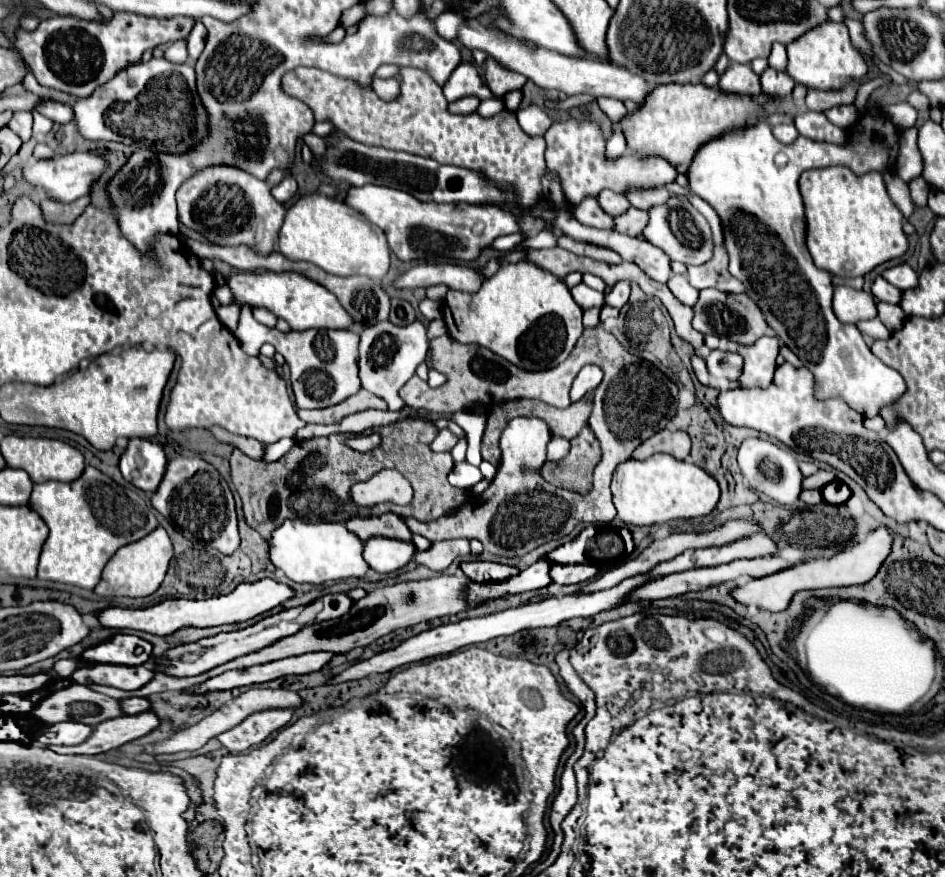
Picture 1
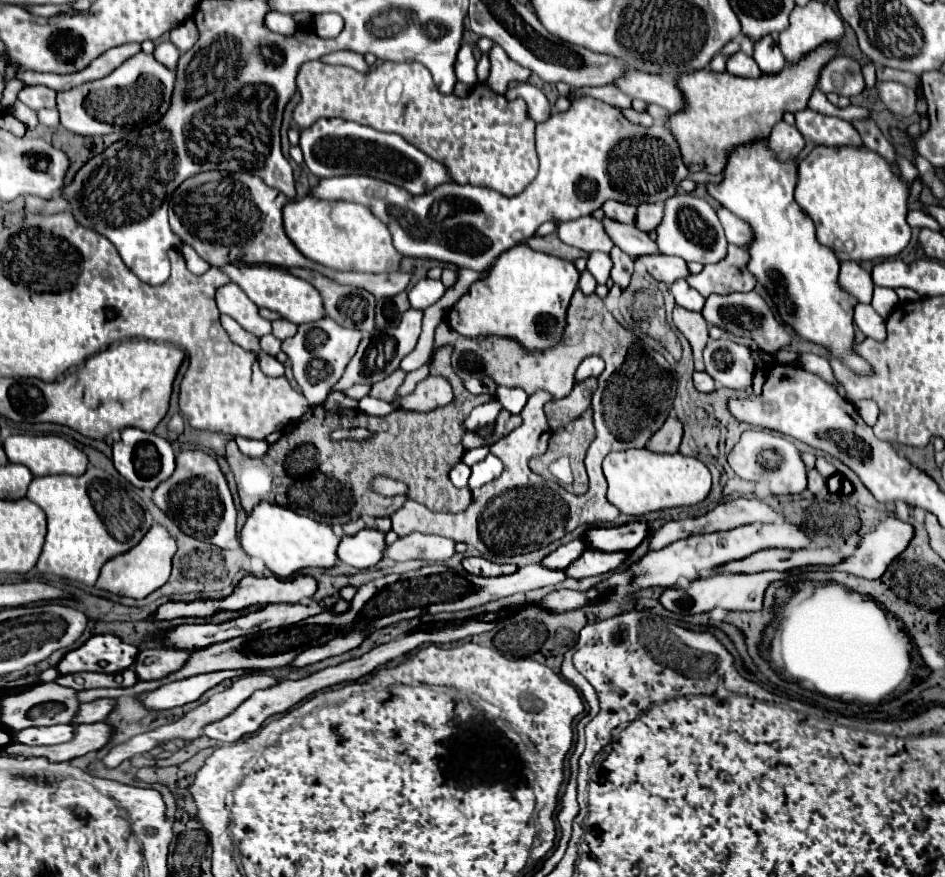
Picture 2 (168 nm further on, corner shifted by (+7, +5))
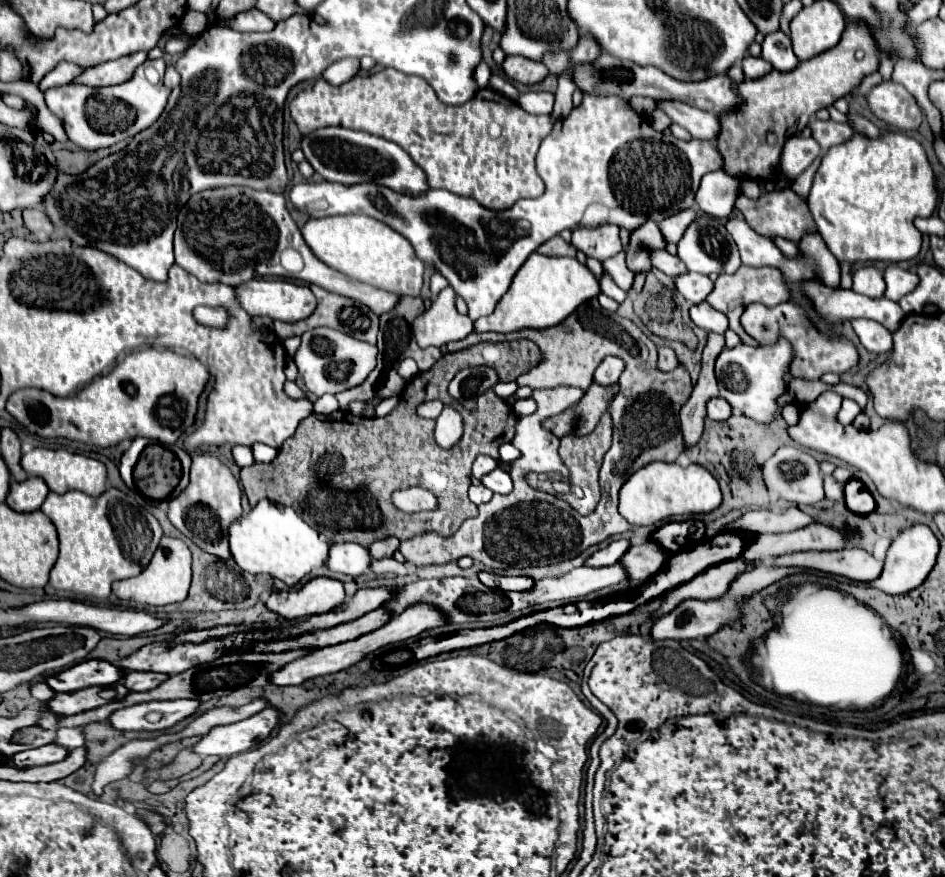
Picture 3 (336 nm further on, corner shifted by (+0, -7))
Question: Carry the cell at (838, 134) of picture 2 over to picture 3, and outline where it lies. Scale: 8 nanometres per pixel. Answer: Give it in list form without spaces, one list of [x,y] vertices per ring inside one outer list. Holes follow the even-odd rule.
[[[813,118],[809,122],[809,128],[813,132],[813,138],[819,142],[823,154],[831,146],[843,144],[843,142],[847,142],[855,134],[849,124],[839,124],[839,122],[833,122],[833,120],[817,120],[817,118]]]

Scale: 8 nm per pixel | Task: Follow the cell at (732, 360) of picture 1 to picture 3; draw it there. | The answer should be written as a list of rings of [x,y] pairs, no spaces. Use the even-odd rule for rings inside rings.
[[[777,338],[775,344],[767,346],[745,346],[725,348],[715,362],[715,376],[719,382],[719,394],[725,398],[733,410],[739,410],[747,418],[759,424],[771,424],[779,414],[777,398],[785,394],[785,374],[793,360],[793,346],[787,338]]]

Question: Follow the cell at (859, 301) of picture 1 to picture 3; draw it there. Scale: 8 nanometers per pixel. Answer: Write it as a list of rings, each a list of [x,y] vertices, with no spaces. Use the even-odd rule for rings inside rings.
[[[863,266],[853,274],[853,292],[871,298],[881,298],[885,292],[883,274],[875,266]]]

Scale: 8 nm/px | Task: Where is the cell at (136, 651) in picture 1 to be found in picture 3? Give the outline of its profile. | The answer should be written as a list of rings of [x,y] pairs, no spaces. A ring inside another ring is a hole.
[[[85,660],[45,678],[45,682],[53,692],[77,692],[89,686],[113,686],[121,680],[121,676],[123,670],[105,660]]]

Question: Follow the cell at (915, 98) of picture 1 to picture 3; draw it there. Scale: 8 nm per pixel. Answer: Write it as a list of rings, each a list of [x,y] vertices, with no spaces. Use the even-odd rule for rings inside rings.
[[[881,82],[867,94],[869,110],[883,122],[903,132],[917,130],[923,120],[923,112],[915,98],[895,82]]]

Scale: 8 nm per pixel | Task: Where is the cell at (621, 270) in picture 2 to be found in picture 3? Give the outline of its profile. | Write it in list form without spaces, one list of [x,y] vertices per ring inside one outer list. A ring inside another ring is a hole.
[[[649,220],[639,230],[631,232],[631,244],[625,250],[627,252],[627,266],[633,272],[649,272],[651,270],[651,250],[665,248],[665,238],[659,230],[659,226]]]

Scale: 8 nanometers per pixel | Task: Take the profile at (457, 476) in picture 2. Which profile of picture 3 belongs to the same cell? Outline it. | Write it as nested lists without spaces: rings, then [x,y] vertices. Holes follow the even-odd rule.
[[[481,484],[477,486],[470,485],[468,496],[473,503],[480,505],[482,503],[488,502],[492,498],[493,492]]]

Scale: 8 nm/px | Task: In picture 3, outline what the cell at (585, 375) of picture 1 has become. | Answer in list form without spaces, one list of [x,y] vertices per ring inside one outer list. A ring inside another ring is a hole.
[[[607,356],[599,368],[595,370],[595,382],[599,382],[601,386],[609,386],[609,384],[615,384],[619,380],[619,376],[623,374],[625,370],[625,360],[623,358],[617,358],[617,356]]]

